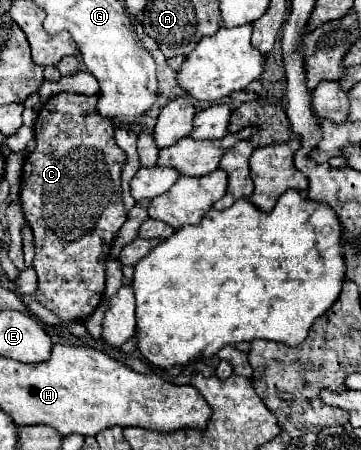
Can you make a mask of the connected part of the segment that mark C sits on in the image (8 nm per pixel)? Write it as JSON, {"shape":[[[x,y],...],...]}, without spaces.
{"shape":[[[60,93],[50,97],[36,119],[36,127],[34,127],[34,135],[36,135],[36,149],[28,155],[28,159],[24,161],[24,169],[22,169],[22,211],[26,215],[26,221],[32,229],[34,235],[34,271],[38,275],[38,291],[32,295],[36,301],[40,301],[46,309],[50,309],[52,313],[56,313],[62,321],[84,321],[88,319],[88,315],[96,309],[96,305],[102,299],[102,291],[104,291],[104,261],[110,257],[110,245],[118,233],[118,229],[124,225],[126,221],[126,211],[124,211],[124,203],[122,203],[122,191],[120,191],[120,171],[126,163],[126,153],[114,143],[114,125],[112,121],[104,121],[104,117],[100,117],[96,113],[96,95],[86,97],[86,95],[76,95],[76,93]]]}

